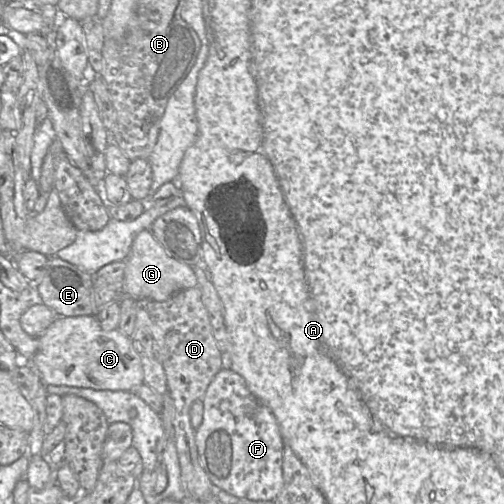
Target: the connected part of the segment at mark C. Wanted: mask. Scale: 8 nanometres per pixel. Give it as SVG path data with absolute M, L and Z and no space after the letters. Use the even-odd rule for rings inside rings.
M94 315L56 317L50 327L37 340L38 349L31 365L45 385L72 386L95 390L134 391L144 384L141 358L131 339L117 329L103 330Z

